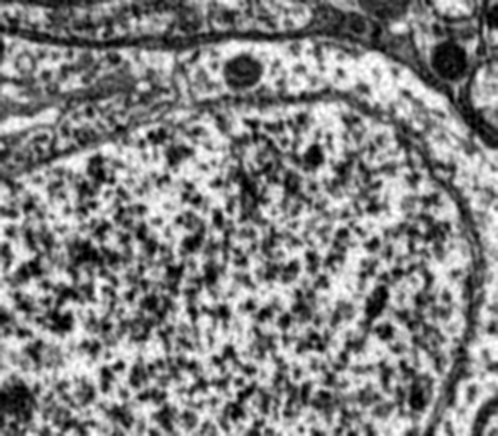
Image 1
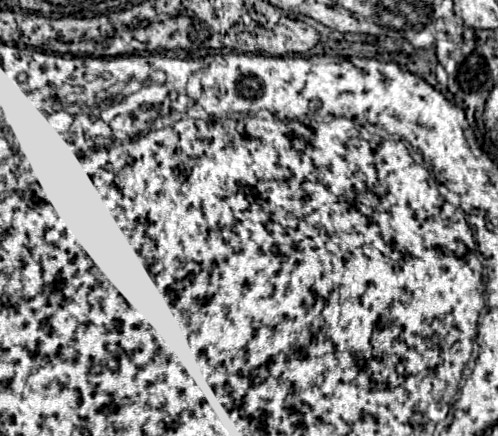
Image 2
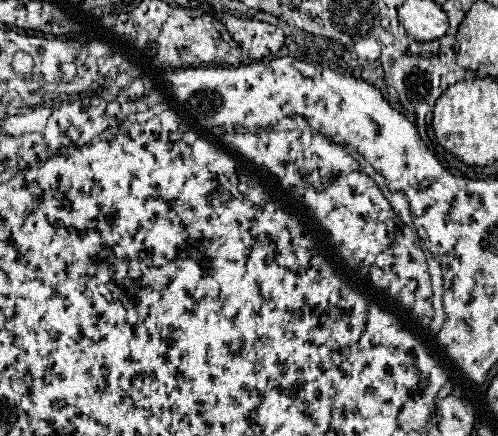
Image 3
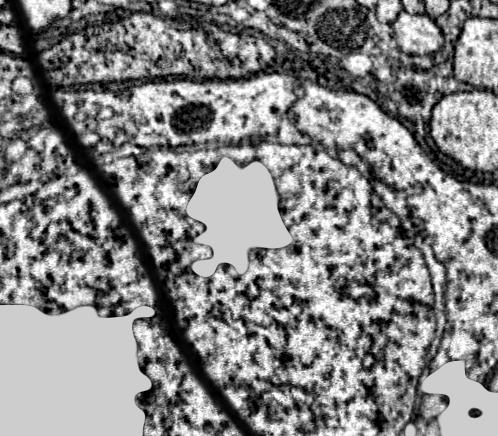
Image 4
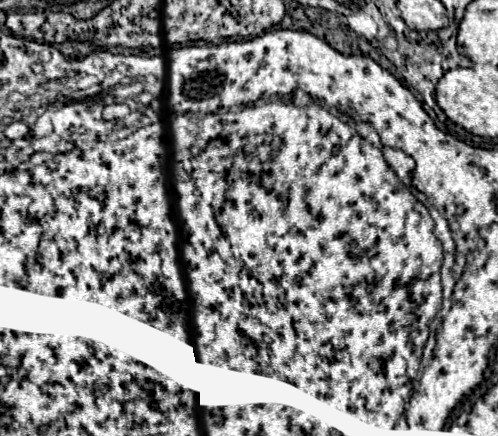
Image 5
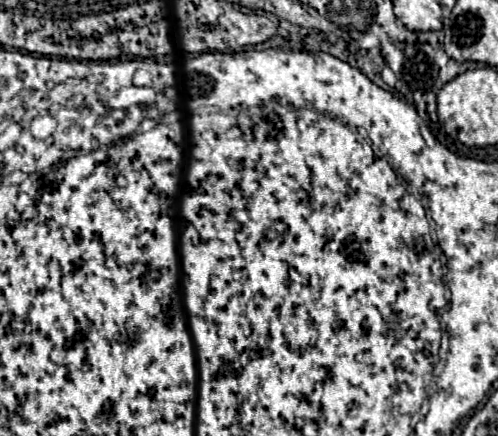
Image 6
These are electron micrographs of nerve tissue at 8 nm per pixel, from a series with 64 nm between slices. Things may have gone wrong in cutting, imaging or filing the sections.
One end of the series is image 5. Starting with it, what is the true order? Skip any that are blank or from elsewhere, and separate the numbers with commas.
5, 4, 3, 1, 2, 6

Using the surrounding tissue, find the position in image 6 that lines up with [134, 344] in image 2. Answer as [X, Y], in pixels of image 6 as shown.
[147, 330]

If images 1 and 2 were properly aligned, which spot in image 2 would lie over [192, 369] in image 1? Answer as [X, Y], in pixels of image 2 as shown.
[177, 392]

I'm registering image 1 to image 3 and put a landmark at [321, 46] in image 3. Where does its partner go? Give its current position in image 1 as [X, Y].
[352, 25]

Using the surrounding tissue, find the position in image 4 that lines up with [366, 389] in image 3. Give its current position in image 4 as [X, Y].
[332, 430]

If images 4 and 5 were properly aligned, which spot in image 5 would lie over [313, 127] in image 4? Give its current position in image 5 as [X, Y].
[322, 84]

